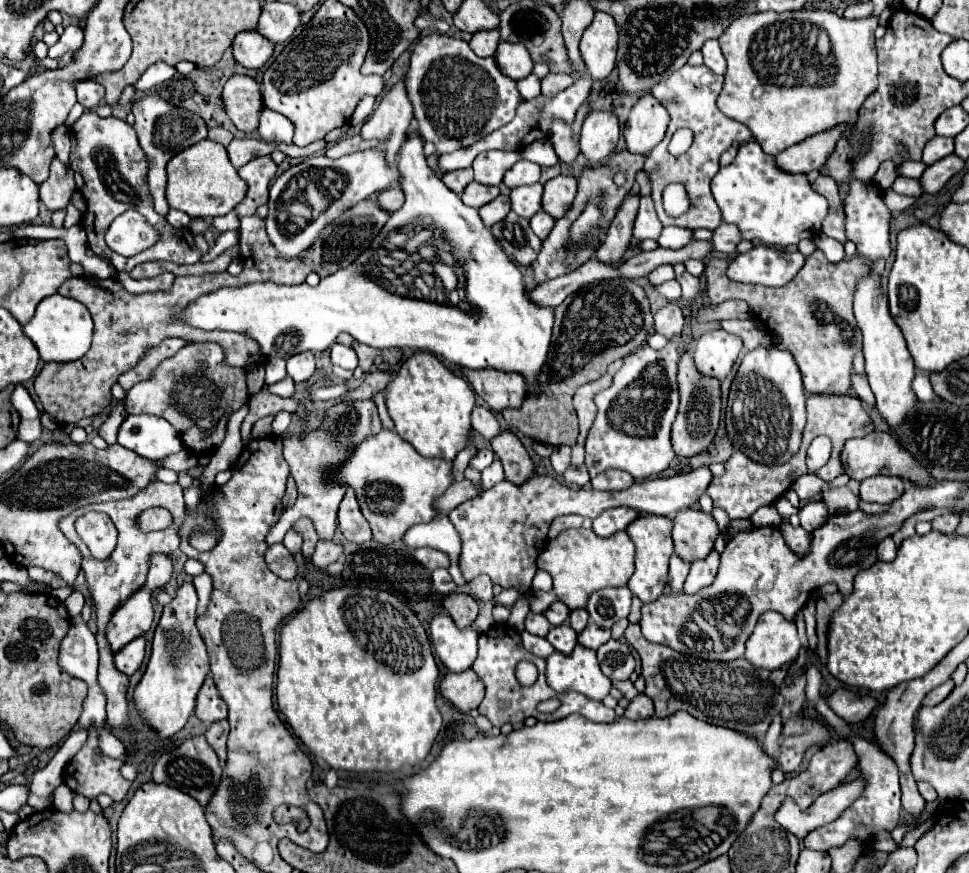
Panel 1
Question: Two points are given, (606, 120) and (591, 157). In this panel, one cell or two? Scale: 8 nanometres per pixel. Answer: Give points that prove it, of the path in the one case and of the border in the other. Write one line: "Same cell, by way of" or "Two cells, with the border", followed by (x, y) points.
Same cell, by way of (589, 152)

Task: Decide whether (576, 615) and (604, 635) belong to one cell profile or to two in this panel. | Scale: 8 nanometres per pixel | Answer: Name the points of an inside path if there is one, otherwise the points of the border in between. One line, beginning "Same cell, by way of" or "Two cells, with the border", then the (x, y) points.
Two cells, with the border (578, 633), (583, 632), (583, 630), (587, 627), (587, 624), (591, 620)

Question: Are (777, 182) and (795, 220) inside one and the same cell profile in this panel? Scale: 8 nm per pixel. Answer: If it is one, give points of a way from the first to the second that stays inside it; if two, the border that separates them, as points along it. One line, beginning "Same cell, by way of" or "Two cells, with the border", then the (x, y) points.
Same cell, by way of (788, 201)

